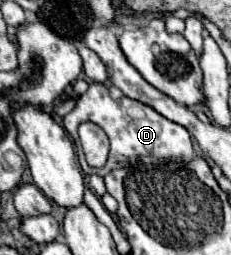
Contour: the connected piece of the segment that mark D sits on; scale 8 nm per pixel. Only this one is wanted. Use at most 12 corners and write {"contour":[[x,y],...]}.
{"contour":[[99,82],[63,118],[81,152],[77,126],[95,122],[109,160],[105,176],[145,156],[191,162],[191,134],[137,100],[113,100]]}

